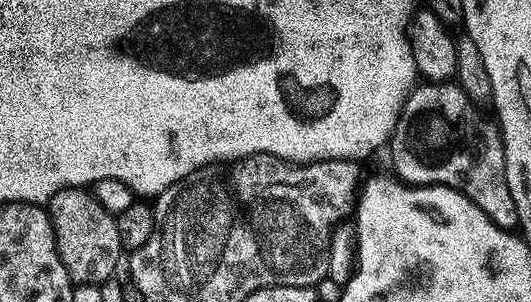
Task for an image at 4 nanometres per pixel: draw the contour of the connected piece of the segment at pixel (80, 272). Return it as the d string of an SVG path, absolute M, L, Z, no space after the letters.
M87 187L63 188L48 200L46 211L56 239L56 249L73 285L98 284L113 279L116 263L122 260L118 226L112 215Z

